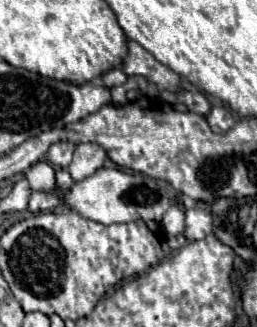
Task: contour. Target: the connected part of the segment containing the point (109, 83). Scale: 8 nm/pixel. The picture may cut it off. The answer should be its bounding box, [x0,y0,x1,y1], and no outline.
[102,69,128,87]

